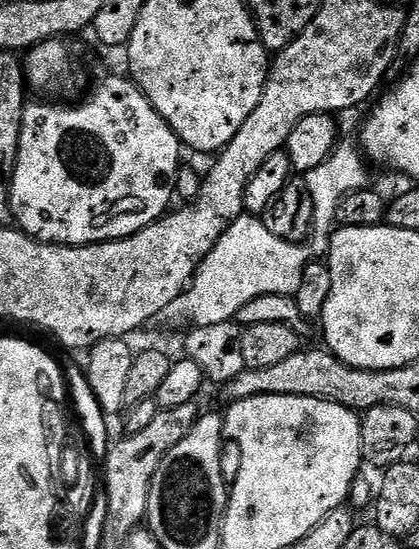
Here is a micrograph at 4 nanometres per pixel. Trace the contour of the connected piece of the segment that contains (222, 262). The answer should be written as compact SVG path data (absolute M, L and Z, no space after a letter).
M358 106L343 109L338 111L337 119L341 139L332 156L303 176L314 205L312 232L307 243L279 240L279 236L271 236L271 232L267 232L260 217L242 214L240 218L229 223L225 235L202 260L201 266L193 275L193 281L175 303L177 314L166 313L164 322L181 324L185 317L188 317L188 325L192 327L211 326L234 321L243 304L251 304L251 300L259 300L259 296L296 296L300 284L303 283L305 266L313 262L315 257L321 258L328 253L336 225L338 205L342 199L353 191L368 189L371 184L367 170L369 166L359 141L360 132L364 127L364 109Z

